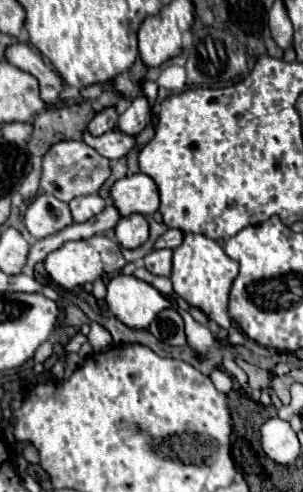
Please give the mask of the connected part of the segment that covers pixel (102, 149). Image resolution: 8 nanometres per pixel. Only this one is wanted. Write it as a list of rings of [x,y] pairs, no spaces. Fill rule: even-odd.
[[[84,130],[82,140],[92,146],[98,154],[110,158],[110,160],[118,160],[122,156],[126,156],[132,148],[134,148],[134,138],[130,138],[128,134],[120,132],[120,130],[110,130],[102,136],[92,136],[88,130]]]

